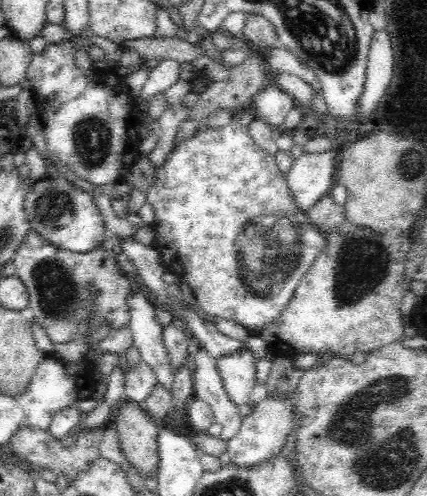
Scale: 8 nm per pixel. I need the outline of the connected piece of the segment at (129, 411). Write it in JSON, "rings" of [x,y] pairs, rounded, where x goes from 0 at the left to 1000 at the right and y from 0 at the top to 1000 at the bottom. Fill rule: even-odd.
{"rings":[[[293,806],[274,831],[265,859],[290,919],[333,964],[363,960],[372,933],[368,879],[382,859],[309,806]]]}

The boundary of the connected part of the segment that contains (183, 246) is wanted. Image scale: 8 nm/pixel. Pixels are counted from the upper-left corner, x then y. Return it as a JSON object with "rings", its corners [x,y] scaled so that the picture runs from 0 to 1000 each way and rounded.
{"rings":[[[550,238],[518,260],[459,262],[454,274],[443,280],[412,284],[398,308],[400,313],[393,313],[393,319],[372,337],[365,337],[365,367],[340,385],[342,407],[354,411],[363,423],[363,446],[351,454],[363,472],[363,488],[356,498],[375,510],[389,544],[403,548],[450,583],[450,593],[459,599],[459,609],[480,639],[489,643],[529,641],[529,645],[567,655],[588,671],[607,667],[623,653],[637,653],[642,645],[651,645],[649,637],[679,609],[693,579],[721,548],[740,516],[759,504],[766,470],[745,466],[740,454],[726,450],[719,429],[693,417],[672,371],[672,351],[658,351],[644,317],[609,298],[585,274],[581,256],[560,250]]]}

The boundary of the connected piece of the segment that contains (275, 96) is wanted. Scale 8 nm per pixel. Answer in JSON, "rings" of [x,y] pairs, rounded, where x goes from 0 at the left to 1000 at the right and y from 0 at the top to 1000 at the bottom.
{"rings":[[[632,165],[623,167],[607,192],[595,194],[590,210],[602,242],[651,258],[665,252],[674,226],[693,214],[681,194],[656,185],[656,179]]]}

